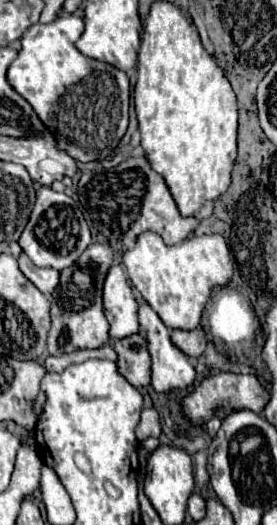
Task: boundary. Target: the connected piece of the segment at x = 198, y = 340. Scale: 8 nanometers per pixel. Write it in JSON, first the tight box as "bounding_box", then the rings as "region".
{"bounding_box":[171,329,207,359],"region":[[[173,329],[171,331],[171,341],[175,343],[175,347],[179,347],[187,357],[193,357],[197,359],[203,351],[205,351],[205,345],[207,345],[207,339],[199,329],[193,329],[193,331],[181,331],[181,329]]]}

